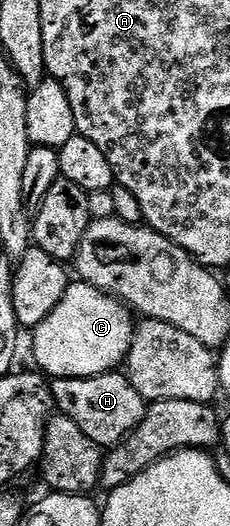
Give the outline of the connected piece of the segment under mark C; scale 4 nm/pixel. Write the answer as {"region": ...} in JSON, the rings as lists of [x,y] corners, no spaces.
{"region":[[[72,282],[55,311],[32,332],[36,366],[53,379],[89,378],[112,372],[128,357],[134,328],[135,319],[128,306],[85,282]]]}

